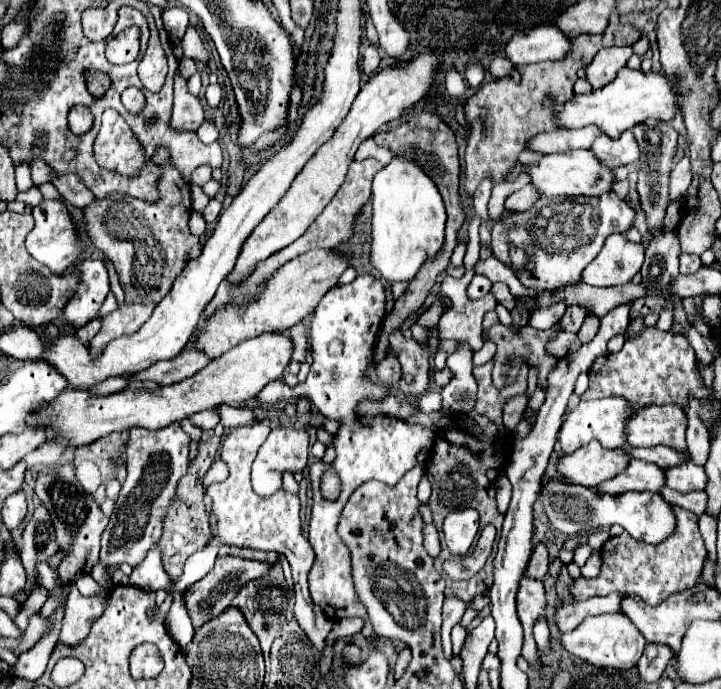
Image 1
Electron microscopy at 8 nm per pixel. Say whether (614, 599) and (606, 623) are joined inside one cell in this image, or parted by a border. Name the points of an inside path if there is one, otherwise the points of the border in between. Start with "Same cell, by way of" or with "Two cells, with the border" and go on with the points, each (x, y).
Two cells, with the border (562, 633), (571, 632), (571, 630), (575, 630), (575, 628), (579, 626), (579, 624), (581, 624), (583, 620), (585, 620), (585, 618), (620, 611)

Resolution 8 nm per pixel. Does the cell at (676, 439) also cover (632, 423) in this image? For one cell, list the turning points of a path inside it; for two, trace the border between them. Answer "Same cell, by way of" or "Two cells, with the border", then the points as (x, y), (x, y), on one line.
Same cell, by way of (674, 443), (658, 428)

